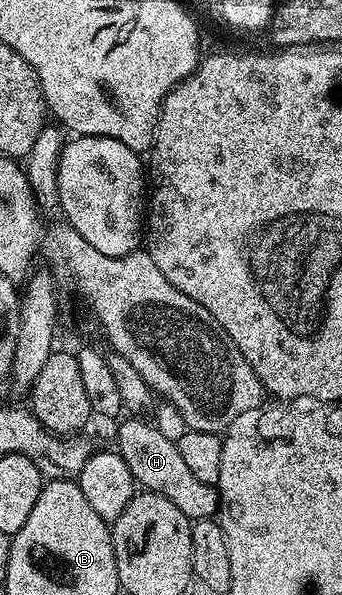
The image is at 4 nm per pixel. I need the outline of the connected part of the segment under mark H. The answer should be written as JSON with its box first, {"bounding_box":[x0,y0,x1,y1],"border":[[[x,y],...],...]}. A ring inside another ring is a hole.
{"bounding_box":[115,416,219,522],"border":[[[134,416],[125,420],[120,422],[122,425],[117,429],[115,449],[120,453],[123,463],[131,467],[134,482],[142,490],[171,499],[171,503],[175,503],[175,507],[179,507],[179,511],[183,511],[183,515],[187,515],[192,522],[216,518],[219,513],[219,494],[216,485],[199,483],[199,479],[191,475],[191,470],[184,465],[179,455],[176,440],[165,437],[163,431],[159,431],[156,424],[148,420]]]}

